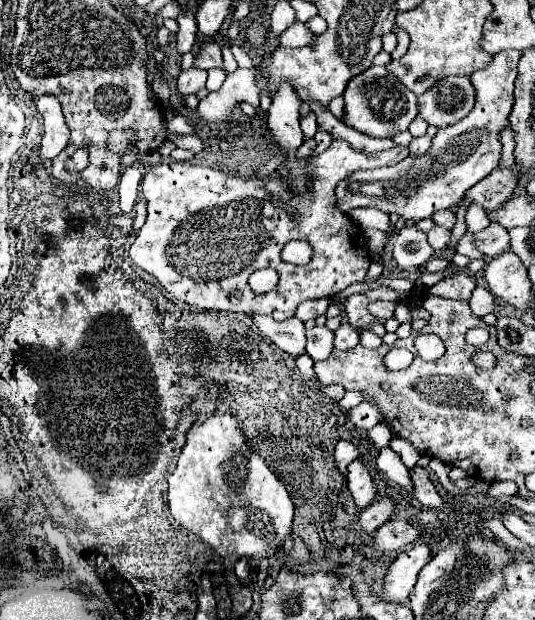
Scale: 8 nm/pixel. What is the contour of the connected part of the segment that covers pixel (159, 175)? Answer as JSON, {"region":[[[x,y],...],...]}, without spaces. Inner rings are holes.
{"region":[[[405,131],[405,133],[397,133],[397,135],[393,135],[393,141],[397,143],[395,147],[391,147],[391,149],[387,149],[387,151],[379,151],[379,153],[365,153],[365,151],[357,151],[357,149],[353,149],[347,141],[343,141],[343,139],[333,139],[333,143],[331,143],[331,147],[327,149],[327,151],[323,151],[321,155],[317,155],[317,157],[309,157],[309,159],[303,159],[303,161],[291,161],[291,163],[287,163],[287,171],[291,171],[291,179],[295,179],[295,197],[285,205],[285,203],[273,203],[273,197],[263,189],[263,183],[267,181],[267,179],[271,179],[271,175],[269,177],[265,177],[265,179],[259,179],[259,181],[253,181],[253,179],[241,179],[241,177],[235,177],[235,175],[227,175],[227,173],[221,173],[221,171],[215,171],[215,169],[209,169],[209,167],[199,167],[199,165],[189,165],[189,163],[177,163],[177,161],[173,161],[173,163],[159,163],[159,165],[155,165],[155,167],[149,167],[147,169],[147,173],[143,175],[143,181],[141,181],[141,191],[143,191],[143,197],[147,199],[147,219],[145,219],[145,225],[137,231],[137,237],[135,237],[135,241],[133,241],[133,245],[131,245],[131,249],[129,249],[129,255],[131,255],[131,259],[139,265],[139,267],[143,267],[147,273],[151,273],[151,275],[155,275],[157,277],[157,281],[159,283],[167,283],[167,291],[171,293],[171,295],[175,295],[177,299],[181,299],[181,301],[185,301],[185,303],[189,303],[189,305],[193,305],[193,307],[197,307],[197,309],[211,309],[211,311],[233,311],[233,313],[241,313],[241,307],[247,311],[247,315],[253,315],[253,313],[259,313],[259,315],[271,315],[275,321],[285,321],[285,319],[289,319],[289,317],[293,317],[295,315],[295,309],[297,309],[297,305],[299,303],[303,303],[303,301],[307,301],[307,299],[323,299],[323,297],[333,297],[335,293],[341,293],[345,287],[349,287],[351,283],[363,283],[365,281],[365,276],[367,274],[368,268],[371,265],[371,257],[369,257],[369,247],[367,247],[367,241],[365,241],[365,235],[363,235],[363,231],[361,231],[361,227],[357,227],[345,213],[341,213],[337,207],[335,207],[335,187],[337,187],[337,183],[339,181],[343,181],[343,179],[349,178],[351,173],[355,173],[355,171],[361,171],[361,169],[375,169],[375,167],[389,167],[389,165],[397,165],[401,159],[405,159],[407,155],[409,155],[409,149],[407,147],[403,147],[403,145],[409,145],[411,143],[411,139],[413,139],[413,135],[409,133],[409,131]],[[307,173],[311,173],[313,175],[313,181],[311,181],[311,187],[301,187],[301,191],[299,191],[299,181],[307,181]],[[293,239],[309,239],[311,241],[311,245],[313,245],[313,259],[307,263],[307,265],[289,265],[289,263],[283,263],[281,261],[281,249],[285,247],[285,243],[289,243],[289,241],[293,241]],[[261,267],[275,267],[275,271],[279,273],[279,283],[277,283],[277,287],[273,289],[273,291],[267,291],[267,293],[261,293],[261,295],[255,295],[253,291],[251,291],[251,287],[249,287],[249,275],[255,271],[255,269],[261,269]]]}

